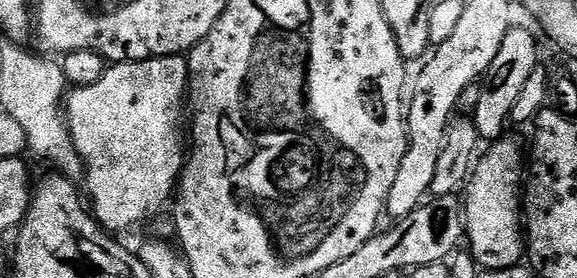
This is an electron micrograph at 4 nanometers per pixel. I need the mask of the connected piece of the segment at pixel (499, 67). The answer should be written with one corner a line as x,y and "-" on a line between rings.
520,25
510,27
507,37
503,37
503,45
499,45
499,53
495,53
495,61
491,61
488,73
483,76
481,92
478,93
477,104
471,112
471,118
482,140
496,141
506,134
505,122
510,122
515,101
519,101
519,93
523,93
527,81
531,81
531,73
538,70
538,67
539,63
533,56
532,33

